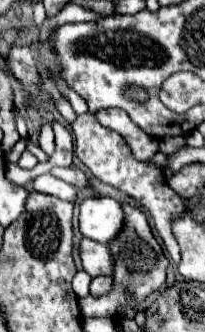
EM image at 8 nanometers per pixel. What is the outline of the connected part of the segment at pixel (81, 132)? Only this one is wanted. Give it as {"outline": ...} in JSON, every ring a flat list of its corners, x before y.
{"outline":[[77,117,75,123,71,125,71,131,75,137,75,155,89,167,89,171,97,179,101,179,107,185,117,187,119,191,123,191,129,197,133,197,135,201,139,201,145,209,149,209,149,213,155,221,155,227,165,241,170,261,179,263,179,243,171,231,171,225,173,225,175,217,185,213,185,205,183,205,181,197,169,189,169,185,163,177,163,171,149,163,137,161,129,149,129,145,125,143,125,139,117,131,103,127,95,117]]}

